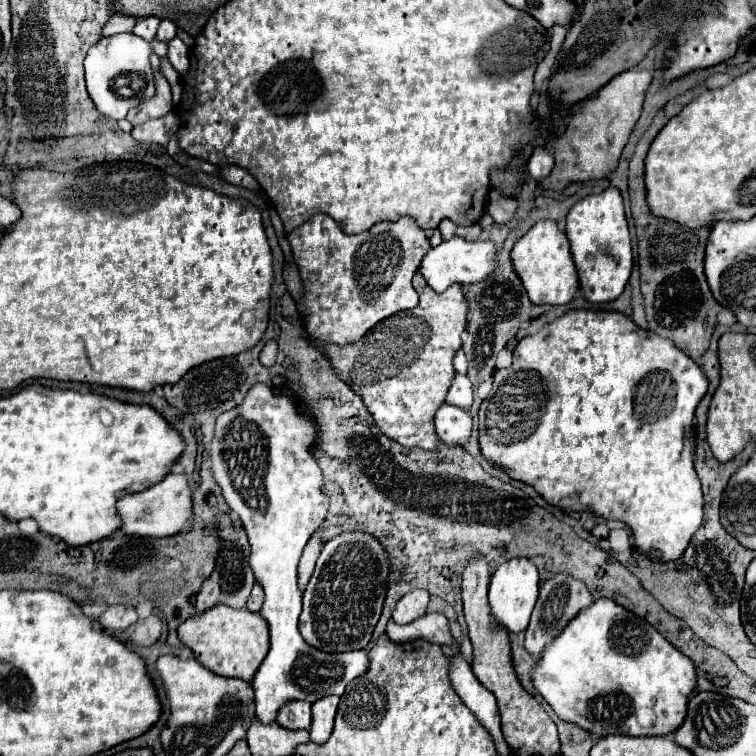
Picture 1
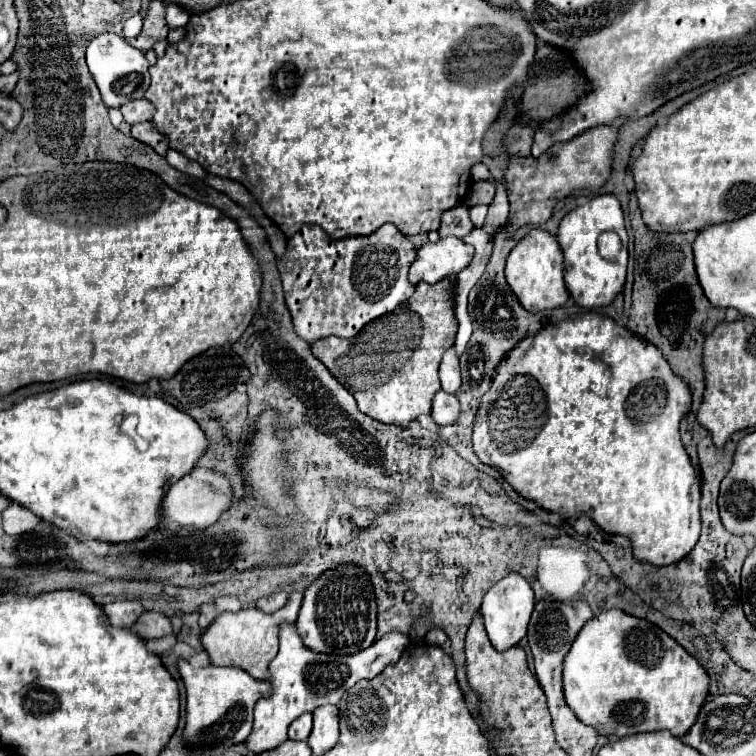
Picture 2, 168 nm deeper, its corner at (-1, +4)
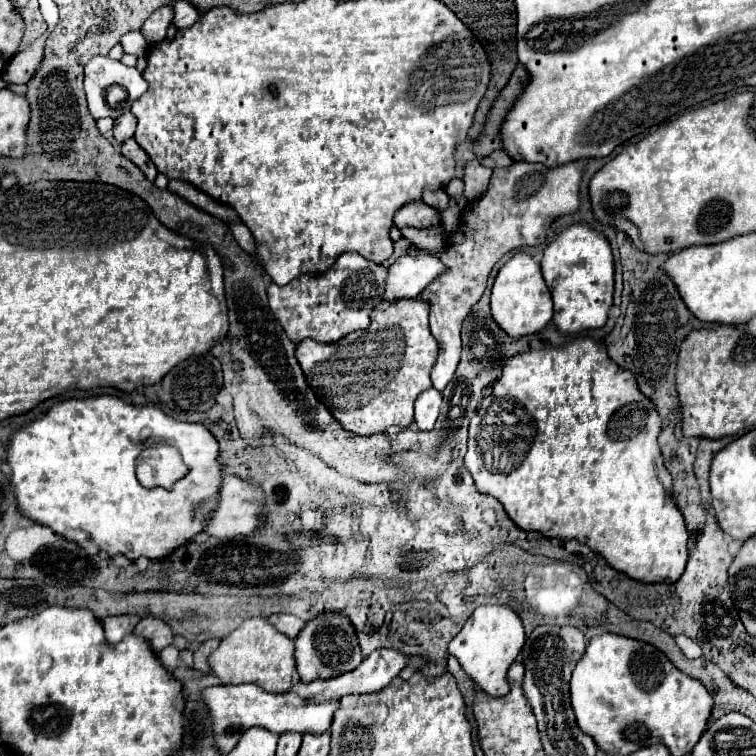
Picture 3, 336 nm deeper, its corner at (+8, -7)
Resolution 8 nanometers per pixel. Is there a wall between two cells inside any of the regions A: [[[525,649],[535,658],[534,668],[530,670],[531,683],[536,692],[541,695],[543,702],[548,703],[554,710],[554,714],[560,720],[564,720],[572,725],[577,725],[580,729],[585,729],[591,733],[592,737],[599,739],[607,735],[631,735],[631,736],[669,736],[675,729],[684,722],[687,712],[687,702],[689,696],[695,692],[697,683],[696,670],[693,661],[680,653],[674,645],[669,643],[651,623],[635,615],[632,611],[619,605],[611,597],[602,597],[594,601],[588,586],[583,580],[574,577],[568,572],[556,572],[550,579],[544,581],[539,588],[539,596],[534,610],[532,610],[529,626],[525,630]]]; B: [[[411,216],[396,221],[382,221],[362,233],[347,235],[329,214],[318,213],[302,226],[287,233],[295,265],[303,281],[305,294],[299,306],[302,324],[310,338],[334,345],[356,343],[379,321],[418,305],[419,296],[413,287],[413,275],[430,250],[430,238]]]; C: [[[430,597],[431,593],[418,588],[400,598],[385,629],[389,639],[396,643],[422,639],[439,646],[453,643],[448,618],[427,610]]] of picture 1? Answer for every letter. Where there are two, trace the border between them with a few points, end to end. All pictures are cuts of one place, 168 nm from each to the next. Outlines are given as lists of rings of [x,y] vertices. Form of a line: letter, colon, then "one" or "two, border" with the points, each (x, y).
A: two, border (593, 600), (588, 606), (585, 606), (576, 613), (535, 658)
B: one
C: two, border (428, 611), (403, 624), (391, 618)

